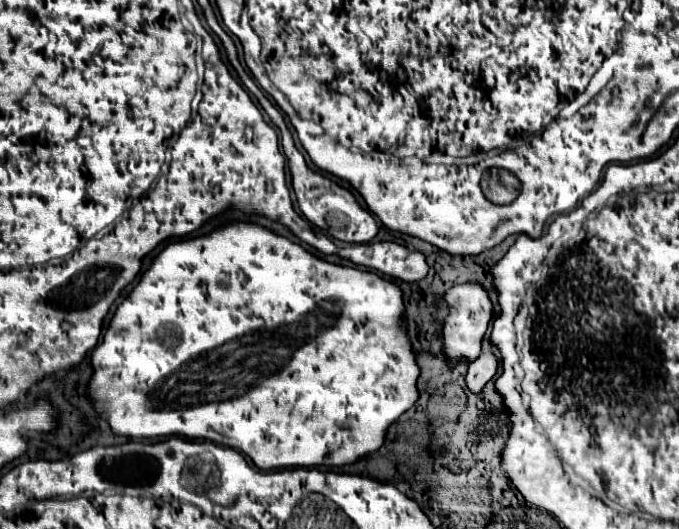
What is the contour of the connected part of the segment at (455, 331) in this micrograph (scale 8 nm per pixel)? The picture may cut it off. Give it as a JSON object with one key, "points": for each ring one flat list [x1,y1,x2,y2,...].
{"points":[[474,282,474,286,460,284,460,286,450,288,442,296,442,300,446,302,448,308,452,308,442,324,442,354,446,358,446,364,450,368,454,368,462,362,470,364,480,356,480,344,482,344,482,338,492,320,492,302,490,302,486,290,480,288,476,282]]}

